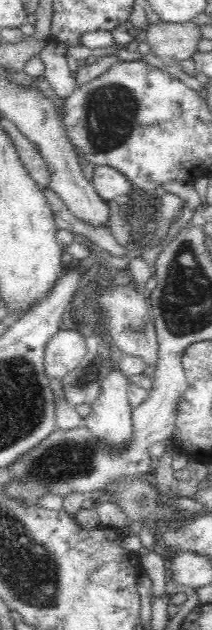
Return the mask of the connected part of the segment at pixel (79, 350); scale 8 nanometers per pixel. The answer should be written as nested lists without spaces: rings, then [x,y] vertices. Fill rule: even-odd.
[[[59,331],[45,351],[45,370],[49,377],[62,383],[79,367],[86,355],[84,337],[78,331]]]

